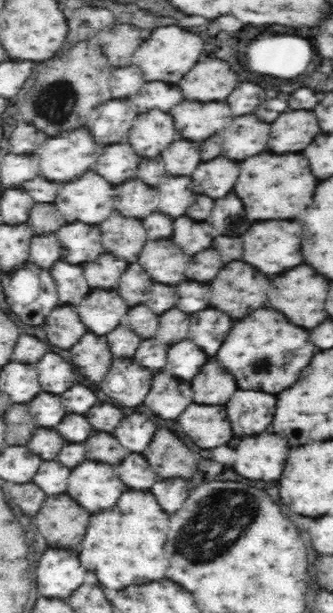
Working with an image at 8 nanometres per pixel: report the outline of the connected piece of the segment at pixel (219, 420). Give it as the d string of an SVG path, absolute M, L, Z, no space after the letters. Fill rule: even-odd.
M190 404L178 418L178 424L182 432L194 440L194 444L206 450L228 444L234 436L224 406Z

